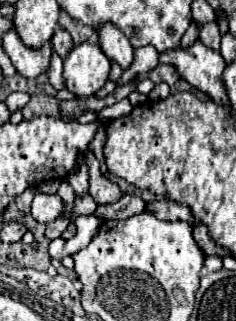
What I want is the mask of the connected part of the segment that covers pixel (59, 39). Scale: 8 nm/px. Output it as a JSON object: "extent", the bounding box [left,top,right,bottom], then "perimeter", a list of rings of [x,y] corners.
{"extent":[52,28,72,58],"perimeter":[[[58,28],[56,32],[54,32],[54,36],[52,36],[52,48],[54,48],[54,52],[60,56],[60,58],[66,58],[66,54],[72,50],[72,36],[66,32],[66,30],[62,30],[62,28]]]}

